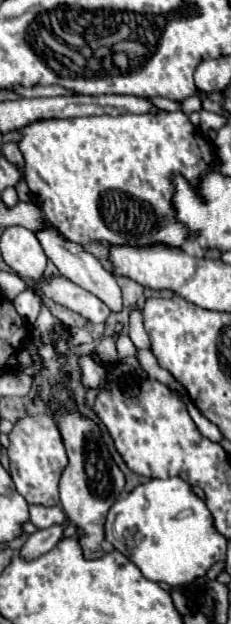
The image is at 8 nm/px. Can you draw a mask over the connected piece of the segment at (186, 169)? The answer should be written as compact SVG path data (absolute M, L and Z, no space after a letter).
M160 111L158 115L124 113L118 117L72 117L40 119L16 129L22 139L18 147L24 155L26 183L48 221L70 241L100 241L110 245L154 245L166 243L180 247L190 235L172 213L172 173L180 171L188 181L196 181L214 165L214 147L194 129L184 111Z

